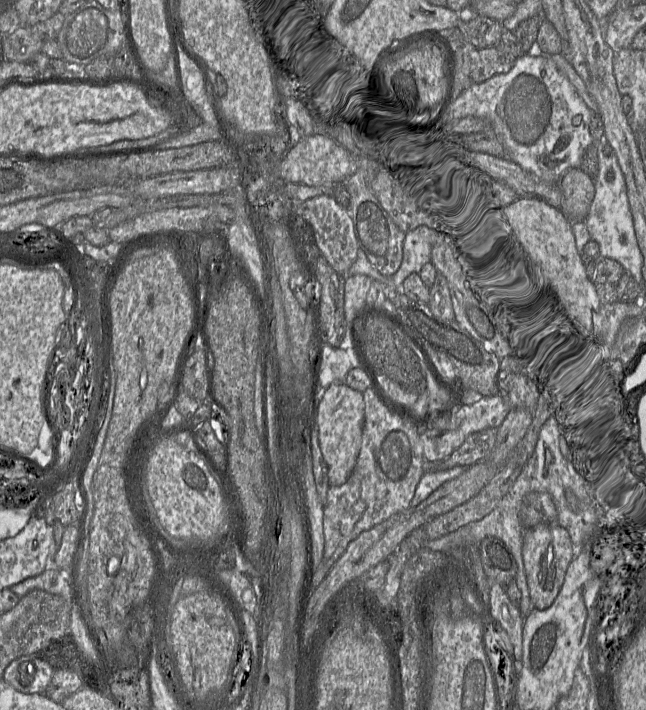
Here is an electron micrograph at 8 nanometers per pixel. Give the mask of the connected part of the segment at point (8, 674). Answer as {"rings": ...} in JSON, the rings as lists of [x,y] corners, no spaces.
{"rings":[[[27,655],[13,660],[2,678],[25,694],[44,694],[55,668],[39,655]]]}

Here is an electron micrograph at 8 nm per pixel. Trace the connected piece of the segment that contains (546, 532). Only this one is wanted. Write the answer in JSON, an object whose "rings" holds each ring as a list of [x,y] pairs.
{"rings":[[[557,521],[542,522],[527,528],[523,559],[533,605],[539,610],[548,609],[558,596],[573,559],[573,545],[568,531]]]}

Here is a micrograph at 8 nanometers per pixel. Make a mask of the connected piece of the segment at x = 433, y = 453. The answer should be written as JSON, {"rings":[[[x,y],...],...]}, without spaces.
{"rings":[[[481,394],[482,396],[471,404],[461,404],[457,409],[452,409],[433,427],[420,431],[421,451],[427,463],[442,463],[454,451],[456,451],[466,440],[466,438],[477,431],[487,428],[499,428],[508,413],[513,408],[510,397],[506,394]]]}

